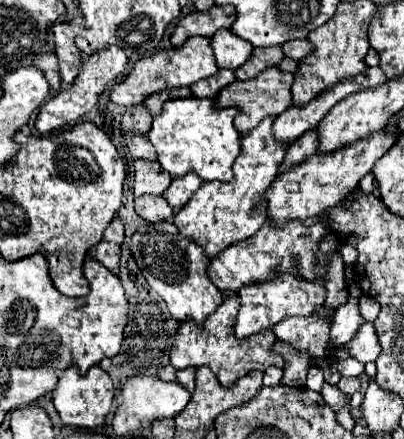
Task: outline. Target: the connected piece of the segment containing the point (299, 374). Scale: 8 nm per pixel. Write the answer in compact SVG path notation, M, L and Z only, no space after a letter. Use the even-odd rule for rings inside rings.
M276 341L272 351L284 357L284 377L280 383L284 385L306 385L306 371L308 371L308 353L300 353L290 343Z

